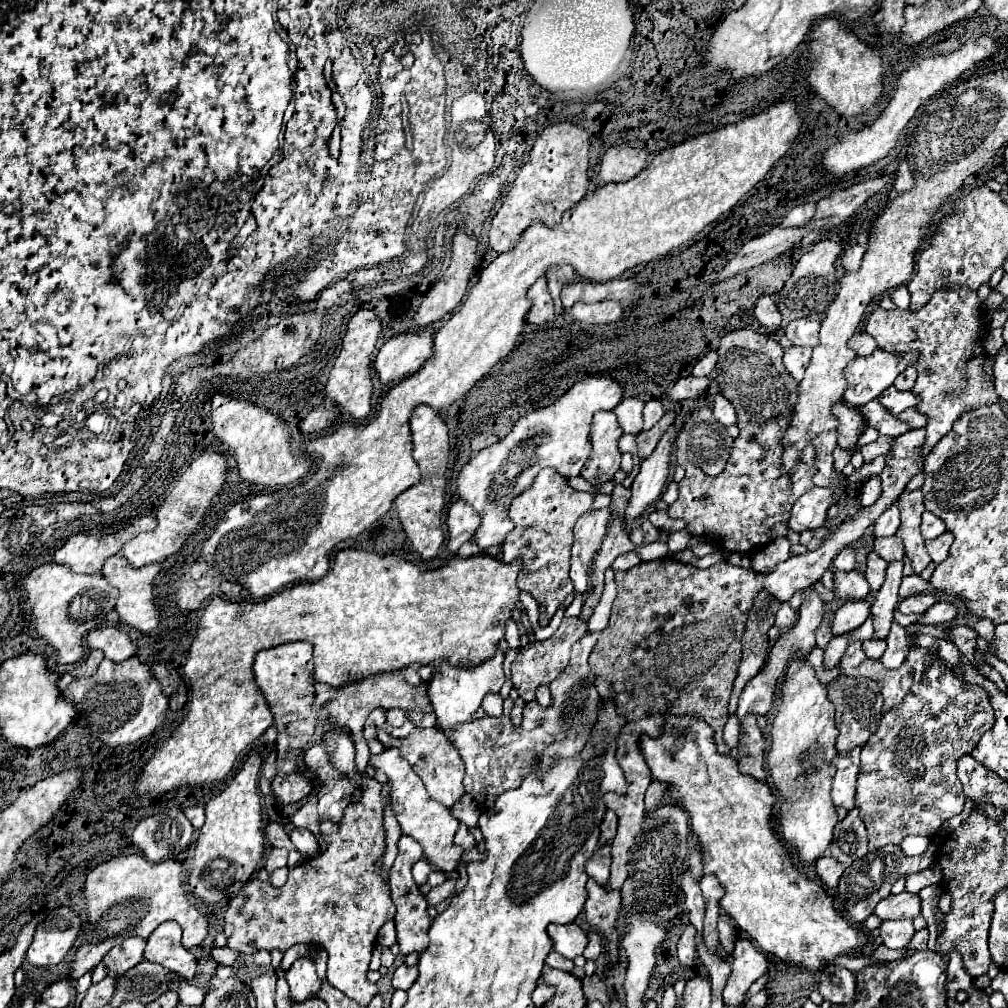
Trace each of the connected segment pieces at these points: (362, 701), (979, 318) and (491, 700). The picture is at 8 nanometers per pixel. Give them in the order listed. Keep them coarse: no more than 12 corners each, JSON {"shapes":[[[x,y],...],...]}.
{"shapes":[[[398,670],[332,688],[324,708],[350,728],[356,770],[371,756],[363,734],[374,708],[426,714],[428,682],[404,682]],[[966,286],[916,312],[876,306],[866,332],[918,354],[920,458],[996,402],[986,322]],[[488,694],[482,708],[488,716],[502,716],[500,694]]]}

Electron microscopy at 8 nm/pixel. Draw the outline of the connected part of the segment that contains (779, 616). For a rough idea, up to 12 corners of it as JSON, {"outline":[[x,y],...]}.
{"outline":[[788,602],[776,612],[776,626],[790,628],[798,618]]}

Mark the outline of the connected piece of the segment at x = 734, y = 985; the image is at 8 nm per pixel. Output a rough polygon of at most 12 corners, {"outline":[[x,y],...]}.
{"outline":[[738,940],[724,1004],[742,1004],[746,990],[768,970],[750,940]]}

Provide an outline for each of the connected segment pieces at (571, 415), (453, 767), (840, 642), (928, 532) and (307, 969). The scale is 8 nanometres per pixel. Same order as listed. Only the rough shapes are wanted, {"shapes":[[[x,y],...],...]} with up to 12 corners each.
{"shapes":[[[602,376],[554,404],[460,470],[458,498],[480,514],[474,544],[500,546],[508,508],[546,466],[578,476],[590,420],[622,398]],[[414,728],[396,748],[430,798],[464,796],[462,758],[438,728]],[[850,636],[832,638],[824,650],[824,668],[836,668]],[[932,512],[922,514],[922,536],[938,538],[946,526]],[[310,958],[286,972],[294,1002],[316,998],[322,982]]]}

